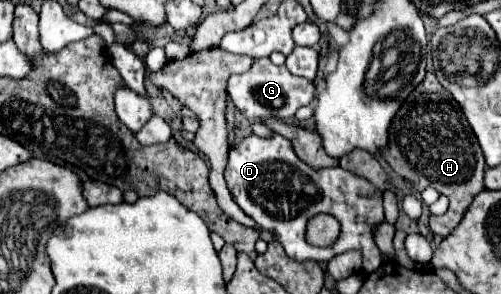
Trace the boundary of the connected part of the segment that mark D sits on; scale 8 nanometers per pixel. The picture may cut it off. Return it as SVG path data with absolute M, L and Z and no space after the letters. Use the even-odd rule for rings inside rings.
M273 134L269 140L249 136L231 148L225 180L237 206L263 230L269 230L273 238L283 244L289 258L297 262L317 260L323 264L333 256L355 248L363 252L363 272L371 274L381 266L381 252L375 246L371 232L375 224L383 222L383 198L381 192L371 184L365 184L359 176L353 176L353 172L341 168L323 168L315 172L297 158L289 140ZM317 214L331 214L341 224L341 236L331 246L313 246L305 240L307 220Z

